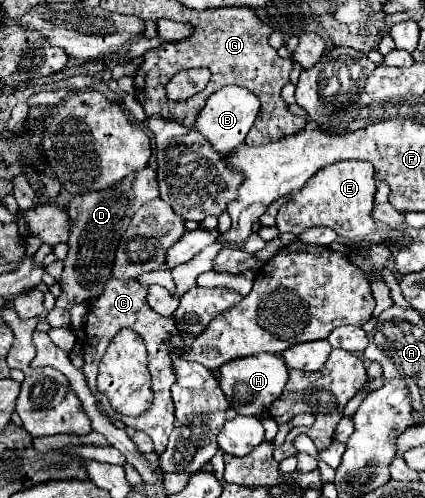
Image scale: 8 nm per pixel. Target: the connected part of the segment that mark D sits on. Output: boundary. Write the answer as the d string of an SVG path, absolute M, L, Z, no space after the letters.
M146 166L138 174L132 174L130 178L124 178L120 188L108 188L92 194L74 196L74 200L68 206L68 214L74 220L74 226L68 240L70 250L64 258L64 272L60 278L62 294L56 298L58 308L70 310L74 304L80 304L88 298L96 298L104 290L104 282L112 278L116 246L122 234L126 232L132 216L142 204L158 196L160 190L156 182L156 172L150 166Z

